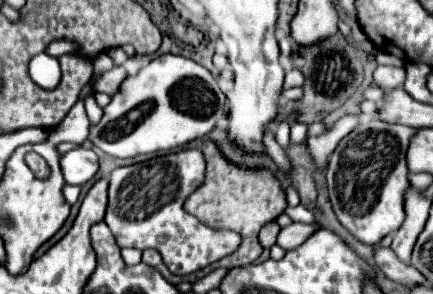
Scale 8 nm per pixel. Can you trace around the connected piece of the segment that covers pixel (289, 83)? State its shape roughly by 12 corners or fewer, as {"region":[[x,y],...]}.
{"region":[[298,69],[286,72],[283,89],[301,87],[305,77]]}

